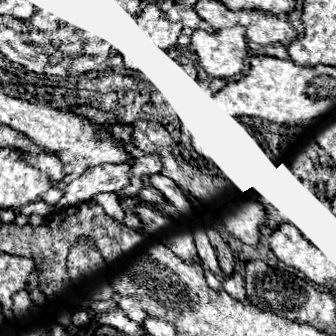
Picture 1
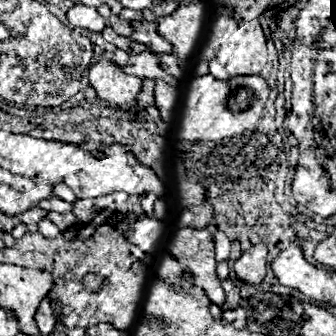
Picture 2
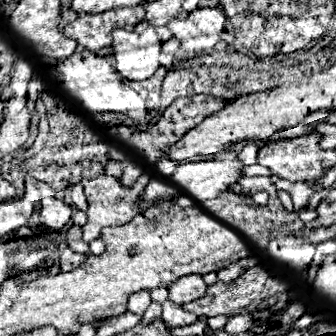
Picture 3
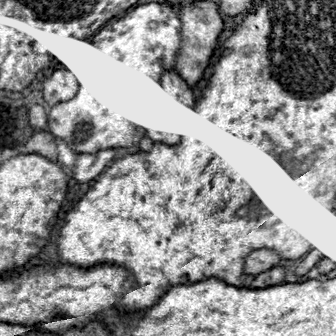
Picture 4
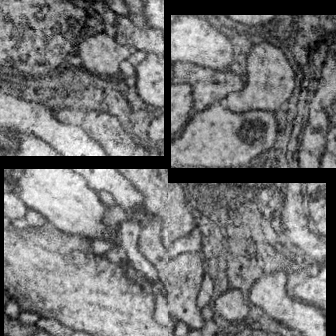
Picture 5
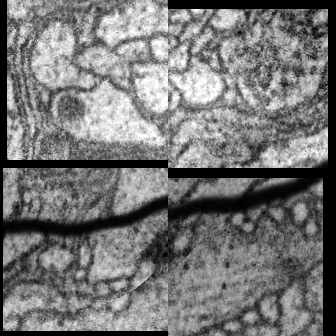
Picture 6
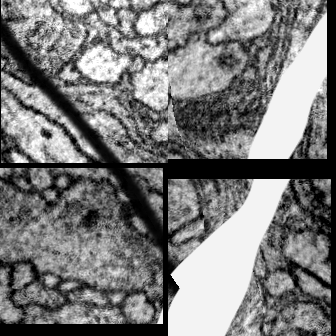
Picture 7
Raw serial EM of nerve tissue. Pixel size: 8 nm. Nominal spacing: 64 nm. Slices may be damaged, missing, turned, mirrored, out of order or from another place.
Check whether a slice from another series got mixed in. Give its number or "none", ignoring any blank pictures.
4

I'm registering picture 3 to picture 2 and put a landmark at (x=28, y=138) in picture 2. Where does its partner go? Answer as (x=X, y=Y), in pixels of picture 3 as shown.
(x=282, y=87)

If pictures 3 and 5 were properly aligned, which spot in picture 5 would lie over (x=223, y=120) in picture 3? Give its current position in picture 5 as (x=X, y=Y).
(x=67, y=131)

